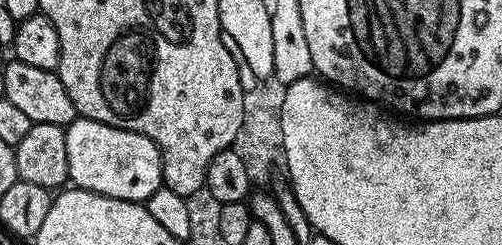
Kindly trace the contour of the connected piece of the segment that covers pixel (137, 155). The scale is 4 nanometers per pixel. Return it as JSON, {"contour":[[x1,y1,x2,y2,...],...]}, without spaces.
{"contour":[[78,118,65,128,67,138,67,166,69,167,69,180,76,187,86,188,100,196,110,196,116,200,132,200,144,202,155,194,157,188,162,187,161,155,157,144,151,142,143,134,135,134,131,130,123,130,115,126,107,126,103,122]]}

